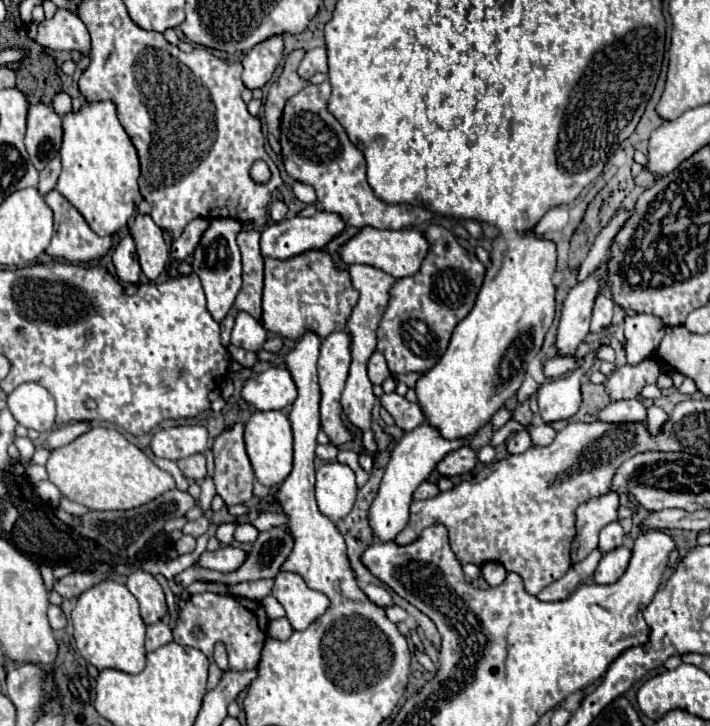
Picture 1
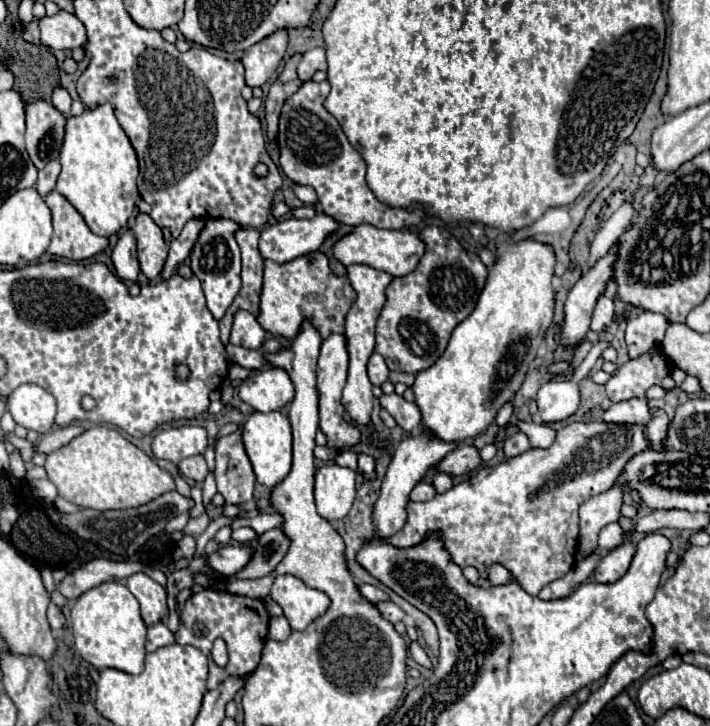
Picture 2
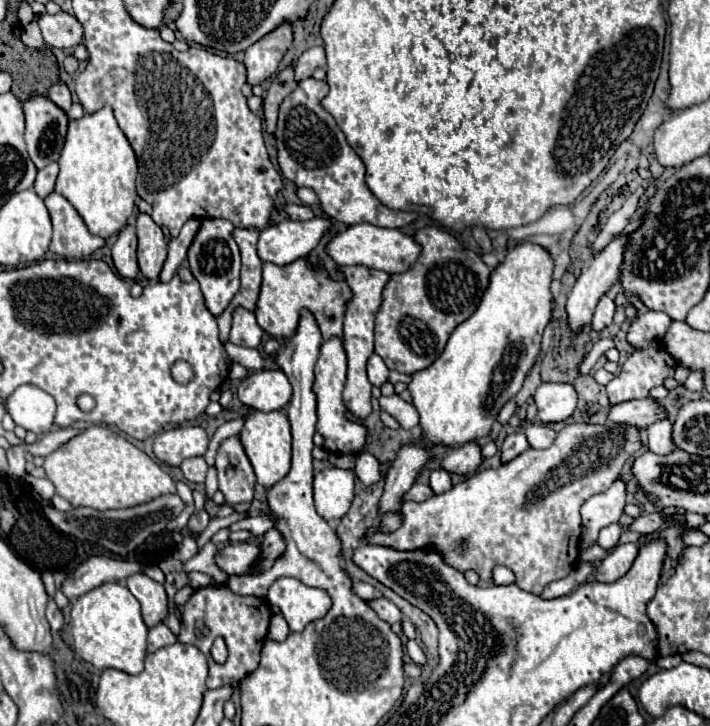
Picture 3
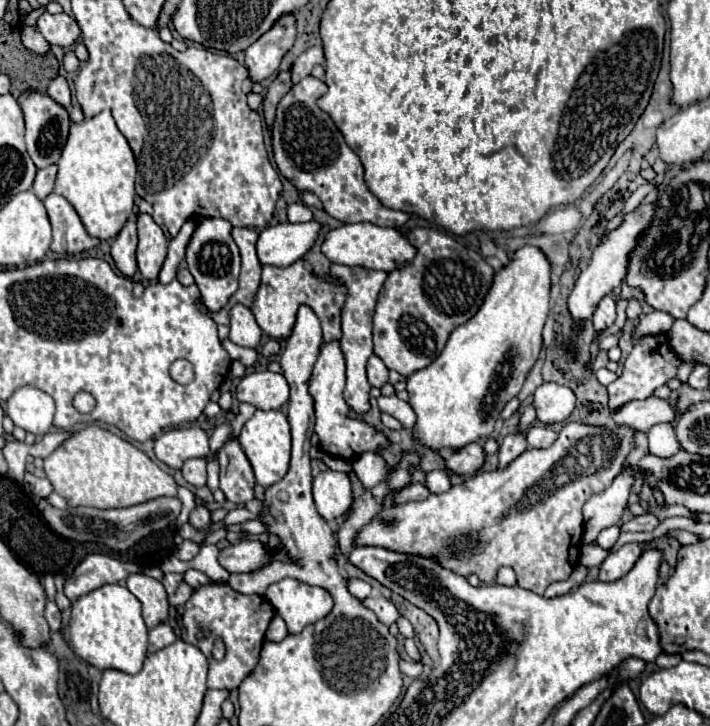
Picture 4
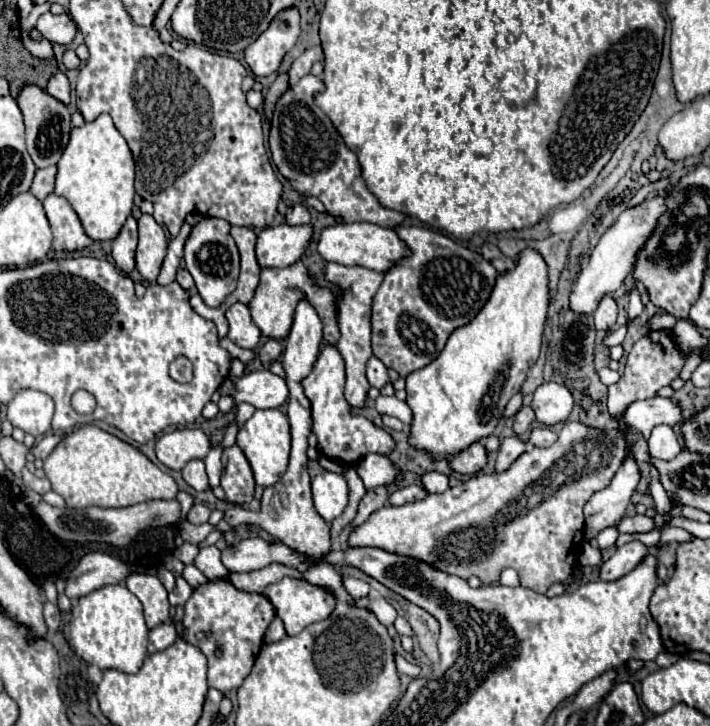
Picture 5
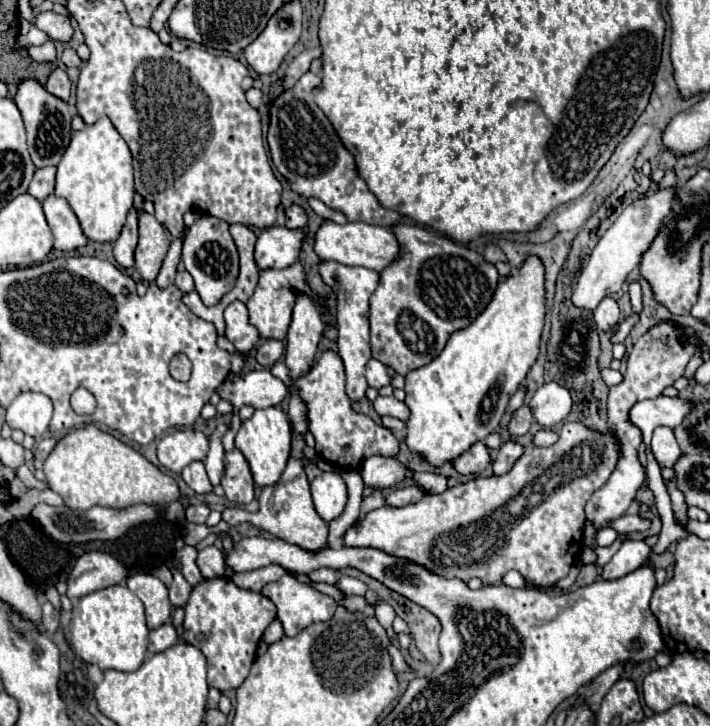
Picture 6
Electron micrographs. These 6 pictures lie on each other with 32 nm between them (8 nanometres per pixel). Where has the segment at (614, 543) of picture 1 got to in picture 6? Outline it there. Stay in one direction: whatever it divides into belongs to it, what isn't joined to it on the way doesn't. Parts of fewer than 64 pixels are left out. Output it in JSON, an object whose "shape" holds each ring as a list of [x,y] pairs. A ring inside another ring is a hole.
{"shape":[[[604,526],[598,530],[598,536],[596,536],[596,544],[598,546],[610,546],[614,540],[616,540],[618,532],[616,530],[610,530],[610,526]]]}

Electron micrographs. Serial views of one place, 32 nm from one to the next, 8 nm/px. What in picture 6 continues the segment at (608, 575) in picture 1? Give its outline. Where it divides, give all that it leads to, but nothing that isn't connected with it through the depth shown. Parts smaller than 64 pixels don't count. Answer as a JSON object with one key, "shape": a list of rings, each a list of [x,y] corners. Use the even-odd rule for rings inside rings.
{"shape":[[[626,540],[622,544],[622,548],[614,554],[614,558],[604,566],[602,578],[604,580],[622,578],[622,576],[646,566],[650,560],[650,554],[652,554],[652,548],[646,542]]]}

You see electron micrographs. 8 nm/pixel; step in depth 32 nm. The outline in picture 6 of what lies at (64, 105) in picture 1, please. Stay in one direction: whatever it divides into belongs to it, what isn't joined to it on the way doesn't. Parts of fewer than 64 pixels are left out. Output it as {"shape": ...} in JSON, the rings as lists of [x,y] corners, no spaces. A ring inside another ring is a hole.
{"shape":[[[56,66],[52,70],[52,74],[48,76],[48,82],[46,82],[46,88],[48,92],[52,92],[54,96],[62,98],[62,100],[68,100],[70,98],[70,80],[68,80],[68,74],[64,68]]]}

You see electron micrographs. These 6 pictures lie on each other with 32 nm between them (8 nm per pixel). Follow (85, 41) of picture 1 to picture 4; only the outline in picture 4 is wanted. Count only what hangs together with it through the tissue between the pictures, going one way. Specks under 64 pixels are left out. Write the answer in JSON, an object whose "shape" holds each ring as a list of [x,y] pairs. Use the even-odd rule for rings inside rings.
{"shape":[[[44,12],[38,18],[38,30],[42,32],[42,36],[54,46],[64,46],[70,48],[78,38],[80,38],[80,30],[78,24],[74,22],[72,16],[68,14],[50,14]]]}

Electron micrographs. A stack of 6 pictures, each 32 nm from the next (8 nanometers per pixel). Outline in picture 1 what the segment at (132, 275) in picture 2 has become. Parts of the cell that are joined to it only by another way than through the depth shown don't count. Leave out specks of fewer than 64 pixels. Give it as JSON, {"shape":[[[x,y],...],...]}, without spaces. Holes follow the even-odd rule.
{"shape":[[[124,236],[118,246],[114,248],[112,254],[114,266],[116,266],[116,274],[122,282],[130,282],[136,284],[140,278],[140,264],[138,264],[138,256],[136,256],[136,248],[134,248],[134,240],[132,236]]]}

